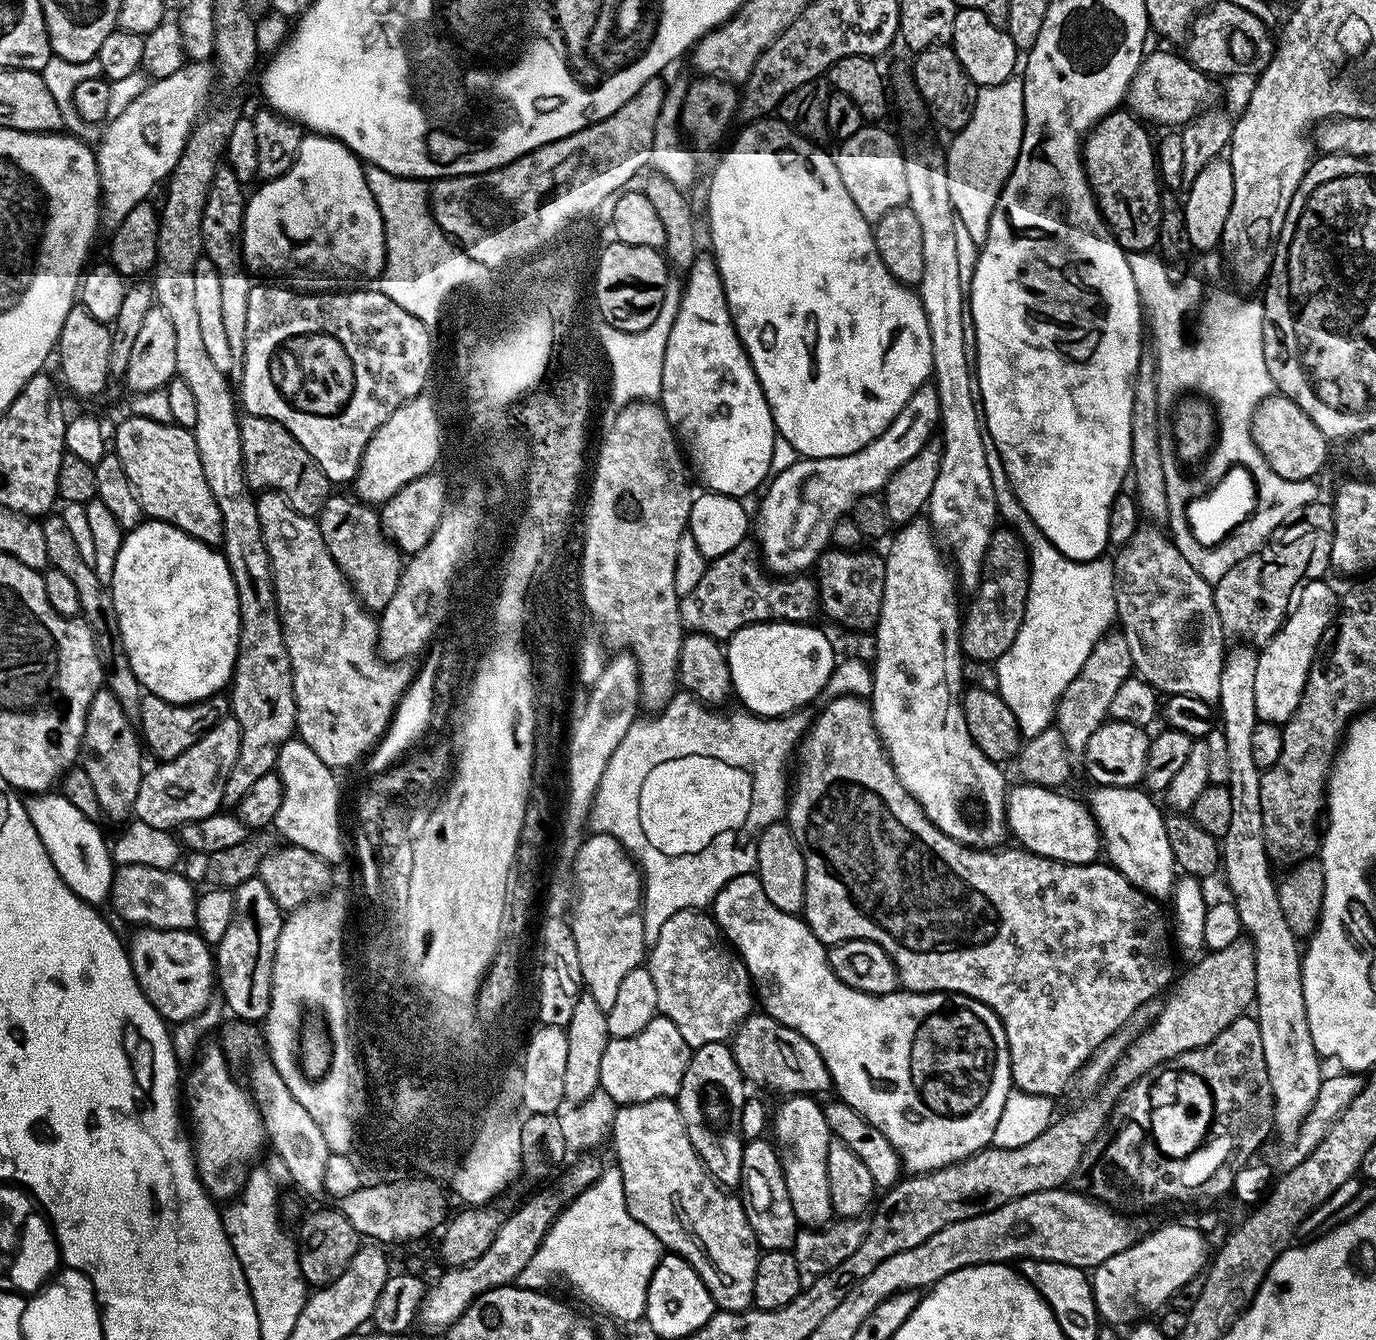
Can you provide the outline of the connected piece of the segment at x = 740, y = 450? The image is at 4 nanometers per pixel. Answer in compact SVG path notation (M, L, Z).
M708 254L697 255L694 263L687 268L686 277L680 290L680 309L674 318L674 326L670 326L670 338L666 338L658 403L666 414L668 425L678 437L695 479L697 476L707 491L748 498L756 487L759 489L769 479L772 472L770 458L774 454L774 442L778 435L776 423L748 352L736 332L715 259Z

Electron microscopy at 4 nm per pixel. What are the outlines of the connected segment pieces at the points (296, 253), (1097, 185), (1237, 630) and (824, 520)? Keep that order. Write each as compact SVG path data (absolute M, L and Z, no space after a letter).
M319 134L305 135L302 146L298 150L298 158L286 174L282 174L273 180L263 181L256 193L247 197L244 205L244 263L249 273L257 274L261 272L264 278L279 278L287 282L293 289L301 292L334 292L347 289L355 280L375 281L380 273L384 271L384 223L382 214L374 202L374 194L370 194L370 186L366 186L365 165L355 152L342 143L341 140L333 140L331 136L321 136Z
M1117 110L1112 112L1108 116L1098 121L1092 128L1092 131L1088 133L1084 138L1082 145L1082 159L1084 162L1084 173L1088 175L1088 185L1092 187L1092 195L1096 198L1096 205L1100 207L1100 214L1104 217L1104 222L1108 226L1108 231L1115 236L1120 247L1129 254L1144 254L1149 250L1155 249L1158 244L1158 237L1160 235L1160 194L1162 191L1162 185L1159 175L1156 170L1156 153L1154 151L1154 140L1148 137L1149 129L1145 127L1143 123L1131 111Z
M1326 502L1326 504L1308 504L1304 509L1299 509L1298 515L1295 518L1289 519L1287 522L1281 523L1279 526L1273 527L1270 535L1264 543L1259 545L1257 551L1250 553L1246 558L1242 558L1242 562L1238 562L1238 566L1230 566L1230 570L1226 570L1226 574L1222 574L1222 578L1215 581L1214 584L1214 602L1218 606L1218 618L1222 618L1222 626L1224 627L1225 633L1231 634L1232 632L1236 636L1241 636L1241 641L1251 642L1256 646L1263 646L1267 644L1269 638L1275 634L1275 632L1281 628L1284 624L1284 618L1290 611L1290 605L1294 600L1294 593L1303 585L1305 582L1310 580L1319 580L1325 575L1324 571L1329 571L1332 562L1332 543L1334 542L1334 526L1336 525L1336 518L1332 514L1332 504Z
M931 383L923 384L921 388L902 406L902 410L886 426L886 430L874 442L870 442L862 450L845 456L827 456L826 458L800 458L794 466L775 473L767 481L763 489L764 501L760 509L754 512L754 540L762 557L762 564L769 573L791 578L797 574L804 574L815 565L820 553L829 547L831 532L835 523L845 514L851 513L860 497L879 493L895 474L896 470L926 446L928 440L933 439L940 423L940 399L935 387Z

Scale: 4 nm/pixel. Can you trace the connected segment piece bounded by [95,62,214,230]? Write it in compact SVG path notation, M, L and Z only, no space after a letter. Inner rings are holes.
M188 62L182 70L178 70L178 74L170 74L170 78L162 78L161 80L152 80L147 88L142 90L142 94L138 98L134 98L134 102L130 102L130 106L126 106L126 110L122 114L113 117L107 121L106 127L103 129L104 137L101 138L99 146L96 146L96 165L98 166L100 180L100 194L102 197L102 220L105 225L109 224L109 229L114 230L126 218L126 214L130 214L130 210L134 210L134 206L145 203L149 199L148 196L155 190L156 184L163 185L168 177L172 175L174 166L178 166L178 158L182 154L182 150L188 141L188 135L192 132L192 127L196 125L196 121L205 115L206 109L209 107L208 99L212 96L212 76L214 80L214 68L208 62Z

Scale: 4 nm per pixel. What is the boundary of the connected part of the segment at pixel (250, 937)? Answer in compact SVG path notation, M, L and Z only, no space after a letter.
M258 875L242 882L234 889L234 895L236 906L230 930L214 948L218 992L224 995L236 1020L263 1022L271 1008L271 970L286 916Z

